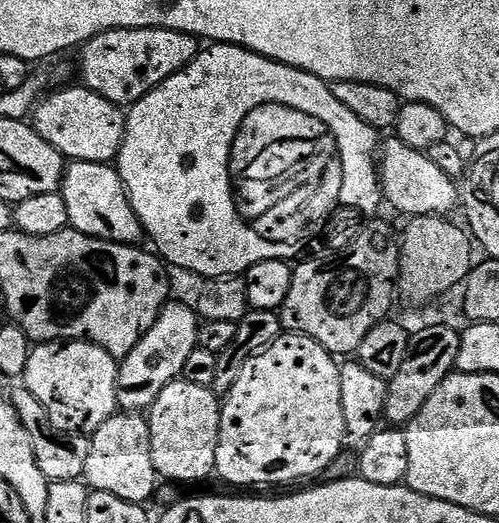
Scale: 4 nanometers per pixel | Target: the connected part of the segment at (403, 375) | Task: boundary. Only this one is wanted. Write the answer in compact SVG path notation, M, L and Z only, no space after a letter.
M431 324L428 328L423 328L420 332L417 330L411 332L411 341L409 350L405 350L405 362L401 362L401 370L393 374L393 378L387 381L387 397L385 398L385 410L383 411L386 423L391 426L405 426L429 402L429 394L445 382L445 378L456 371L457 350L459 349L460 329L450 328L447 324Z

